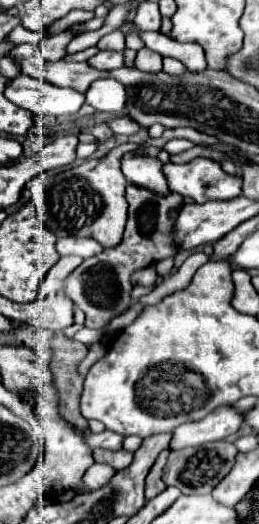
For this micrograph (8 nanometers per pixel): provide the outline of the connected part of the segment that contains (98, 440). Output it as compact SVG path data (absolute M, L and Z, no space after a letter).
M86 432L84 434L84 442L88 444L90 450L96 450L96 448L106 448L106 450L120 450L122 448L122 436L116 434L116 432L102 432L102 434L92 434L92 432Z

